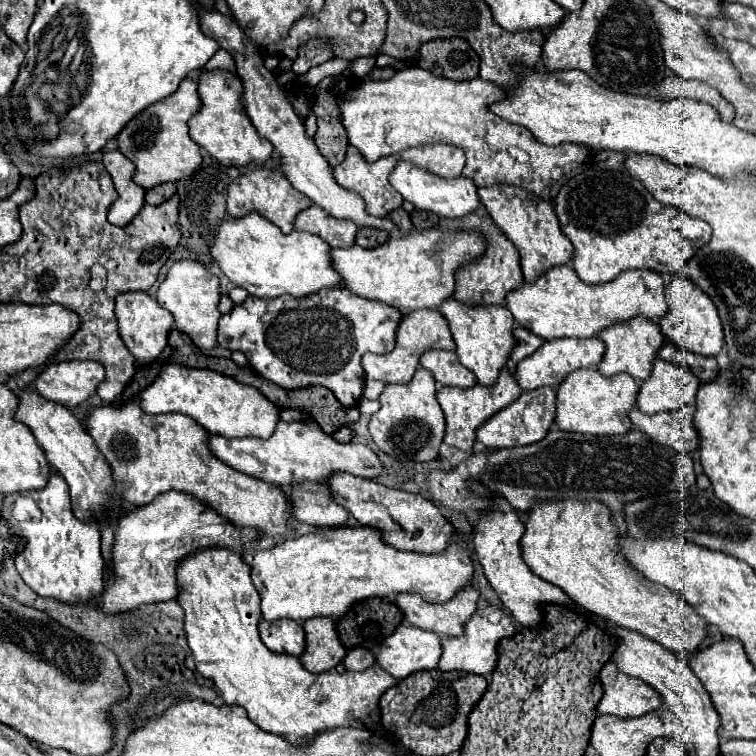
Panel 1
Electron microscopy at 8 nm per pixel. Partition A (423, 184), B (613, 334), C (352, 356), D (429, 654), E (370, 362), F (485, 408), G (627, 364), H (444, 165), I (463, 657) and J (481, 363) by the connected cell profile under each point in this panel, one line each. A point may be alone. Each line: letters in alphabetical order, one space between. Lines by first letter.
A
B G
C
D
E
F
H
I
J

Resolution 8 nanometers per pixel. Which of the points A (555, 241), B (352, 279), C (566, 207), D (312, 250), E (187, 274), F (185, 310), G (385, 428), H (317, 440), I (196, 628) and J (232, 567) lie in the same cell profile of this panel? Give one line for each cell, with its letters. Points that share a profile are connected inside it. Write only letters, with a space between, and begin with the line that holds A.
A
B
C
D
E F
G
H
I J

